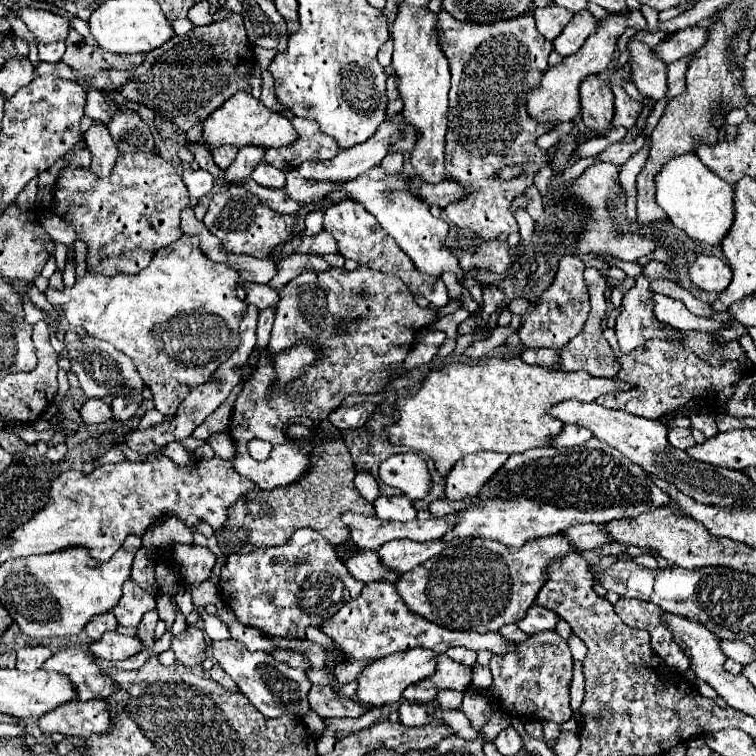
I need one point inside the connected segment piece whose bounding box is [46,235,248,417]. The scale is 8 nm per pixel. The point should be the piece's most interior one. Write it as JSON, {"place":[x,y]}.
{"place":[178,319]}

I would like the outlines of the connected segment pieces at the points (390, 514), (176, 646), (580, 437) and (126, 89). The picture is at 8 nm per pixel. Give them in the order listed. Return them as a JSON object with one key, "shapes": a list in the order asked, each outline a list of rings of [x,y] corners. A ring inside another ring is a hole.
{"shapes":[[[[380,495],[376,501],[374,501],[374,509],[376,509],[376,515],[384,521],[412,521],[416,519],[416,509],[410,505],[410,499],[408,497],[384,497]]],[[[195,626],[189,627],[186,631],[172,639],[170,649],[174,651],[176,660],[185,663],[184,659],[188,657],[196,657],[200,653],[204,653],[206,641],[202,630]]],[[[566,425],[564,431],[560,433],[560,437],[556,437],[556,441],[552,443],[554,447],[576,447],[582,445],[584,441],[588,441],[592,437],[592,431],[578,427],[578,425]]],[[[232,13],[224,21],[194,27],[186,35],[174,35],[172,41],[148,53],[142,65],[130,69],[130,79],[122,87],[122,97],[154,109],[182,131],[188,131],[194,123],[204,121],[214,113],[234,93],[250,91],[246,75],[252,67],[254,51],[248,43],[242,17]]]]}

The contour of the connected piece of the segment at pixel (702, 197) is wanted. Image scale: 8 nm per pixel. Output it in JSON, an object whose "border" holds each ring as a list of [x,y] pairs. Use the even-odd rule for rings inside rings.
{"border":[[[694,153],[676,157],[664,165],[656,177],[656,201],[670,217],[672,225],[684,231],[690,239],[718,247],[728,235],[734,221],[734,187],[720,181]]]}

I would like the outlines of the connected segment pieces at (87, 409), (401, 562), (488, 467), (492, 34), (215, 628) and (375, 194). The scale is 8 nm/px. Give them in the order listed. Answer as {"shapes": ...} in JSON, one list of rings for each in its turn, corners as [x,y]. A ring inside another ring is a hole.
{"shapes":[[[[88,399],[80,409],[80,417],[86,425],[98,425],[112,419],[112,409],[102,399]]],[[[396,539],[388,541],[378,549],[380,559],[388,569],[398,569],[398,573],[406,573],[416,565],[428,561],[428,557],[438,555],[444,549],[444,541],[412,541],[410,539]]],[[[474,453],[462,457],[456,463],[456,469],[452,469],[452,473],[446,477],[446,497],[450,501],[476,497],[506,459],[508,457],[500,453]]],[[[446,11],[436,15],[438,43],[442,53],[450,63],[452,89],[450,89],[450,111],[448,111],[448,133],[446,133],[446,179],[456,181],[464,187],[464,197],[444,207],[444,215],[450,223],[460,229],[470,229],[476,237],[484,241],[496,239],[500,233],[516,233],[516,219],[510,213],[510,203],[514,197],[524,195],[534,183],[536,173],[548,165],[548,151],[536,145],[536,139],[548,133],[548,125],[538,123],[526,111],[526,97],[540,85],[542,73],[548,69],[548,55],[552,43],[544,41],[536,31],[534,17],[514,17],[512,21],[496,21],[492,25],[476,25],[466,21],[456,21]],[[506,165],[522,165],[522,173],[510,181],[498,177],[500,169]]],[[[204,607],[195,608],[204,621],[204,630],[213,641],[222,641],[231,638],[227,625],[217,616],[207,615]]],[[[372,167],[368,173],[344,183],[344,189],[352,195],[352,199],[362,203],[378,219],[380,227],[400,245],[400,249],[412,259],[420,273],[440,277],[444,271],[452,271],[456,273],[458,281],[464,281],[466,273],[460,269],[456,257],[444,245],[448,235],[448,223],[444,219],[432,217],[428,211],[430,207],[424,205],[424,201],[416,199],[416,195],[410,193],[410,187],[412,185],[406,181],[404,175],[386,177],[382,167]]]]}

